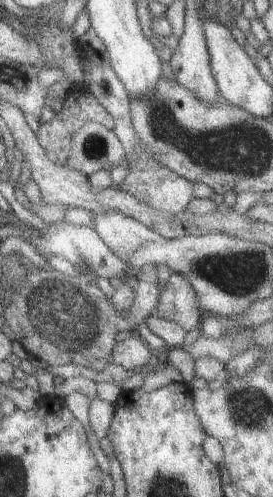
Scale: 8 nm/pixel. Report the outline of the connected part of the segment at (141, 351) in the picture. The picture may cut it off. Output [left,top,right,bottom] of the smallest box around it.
[109,333,151,371]

